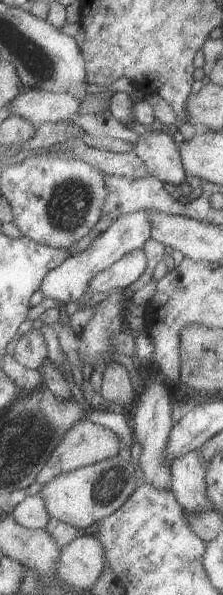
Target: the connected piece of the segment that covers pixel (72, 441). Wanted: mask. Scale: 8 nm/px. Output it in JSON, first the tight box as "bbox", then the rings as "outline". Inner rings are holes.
{"bbox":[38,420,121,485],"outline":[[[91,420],[79,421],[63,439],[63,443],[57,447],[53,457],[46,463],[38,477],[38,482],[41,485],[51,483],[53,479],[57,479],[63,473],[71,473],[81,467],[93,465],[106,459],[115,459],[119,457],[121,449],[120,436],[115,431],[104,427],[101,424],[93,423]]]}

